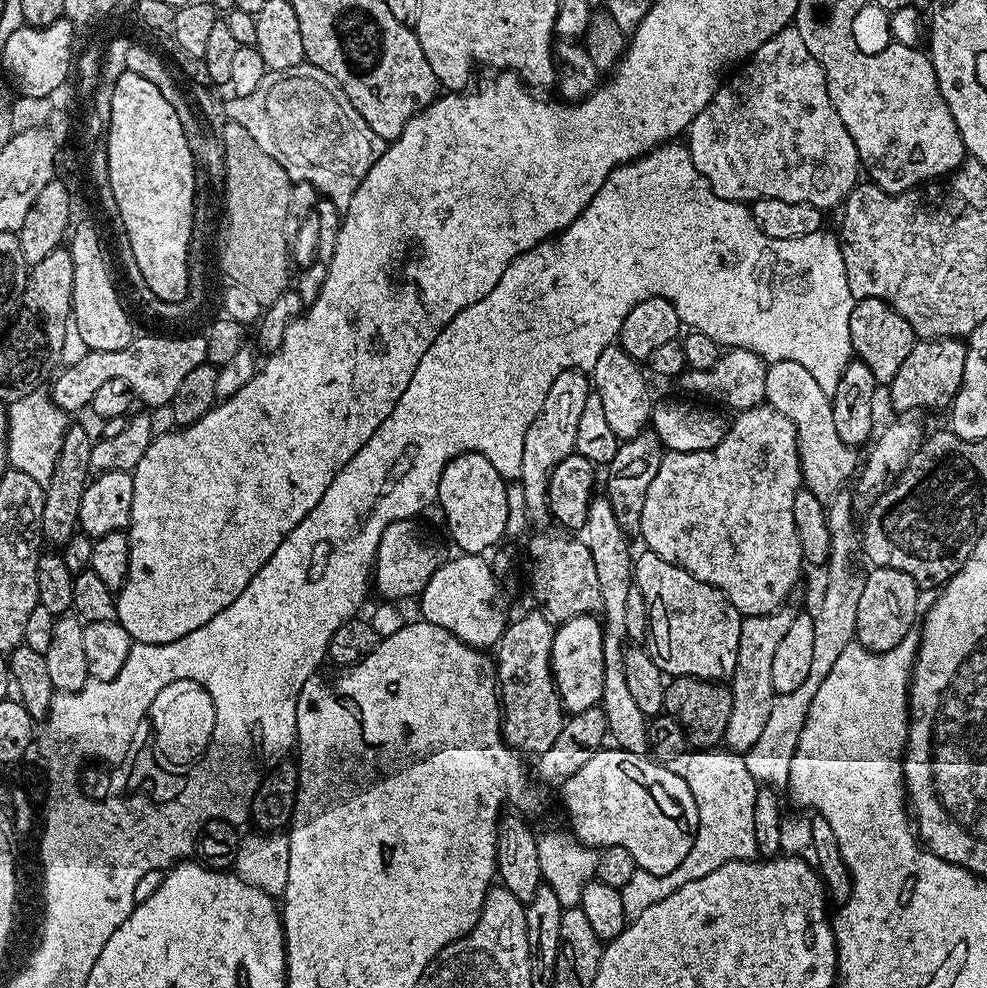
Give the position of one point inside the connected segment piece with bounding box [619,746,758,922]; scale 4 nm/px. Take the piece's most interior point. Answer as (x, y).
(724, 791)

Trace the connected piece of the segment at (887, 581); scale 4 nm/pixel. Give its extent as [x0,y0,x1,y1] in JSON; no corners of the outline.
[855,566,921,652]

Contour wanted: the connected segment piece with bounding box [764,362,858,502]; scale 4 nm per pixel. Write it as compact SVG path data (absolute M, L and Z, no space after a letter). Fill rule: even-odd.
M774 362L768 364L765 376L766 394L764 399L769 408L778 410L778 414L784 414L790 420L798 438L798 458L800 459L800 479L803 487L811 491L820 499L828 502L839 492L845 491L848 479L855 477L858 472L856 466L857 449L842 442L838 433L834 430L832 415L832 401L830 397L818 386L817 380L811 376L810 370L804 369L799 362Z

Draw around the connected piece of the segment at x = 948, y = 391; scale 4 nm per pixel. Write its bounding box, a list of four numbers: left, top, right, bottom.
[887,338,967,414]

